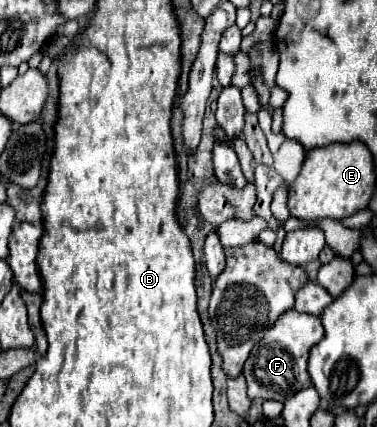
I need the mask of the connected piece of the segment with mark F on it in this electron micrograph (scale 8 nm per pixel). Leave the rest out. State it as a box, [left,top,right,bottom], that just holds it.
[244,310,324,400]

